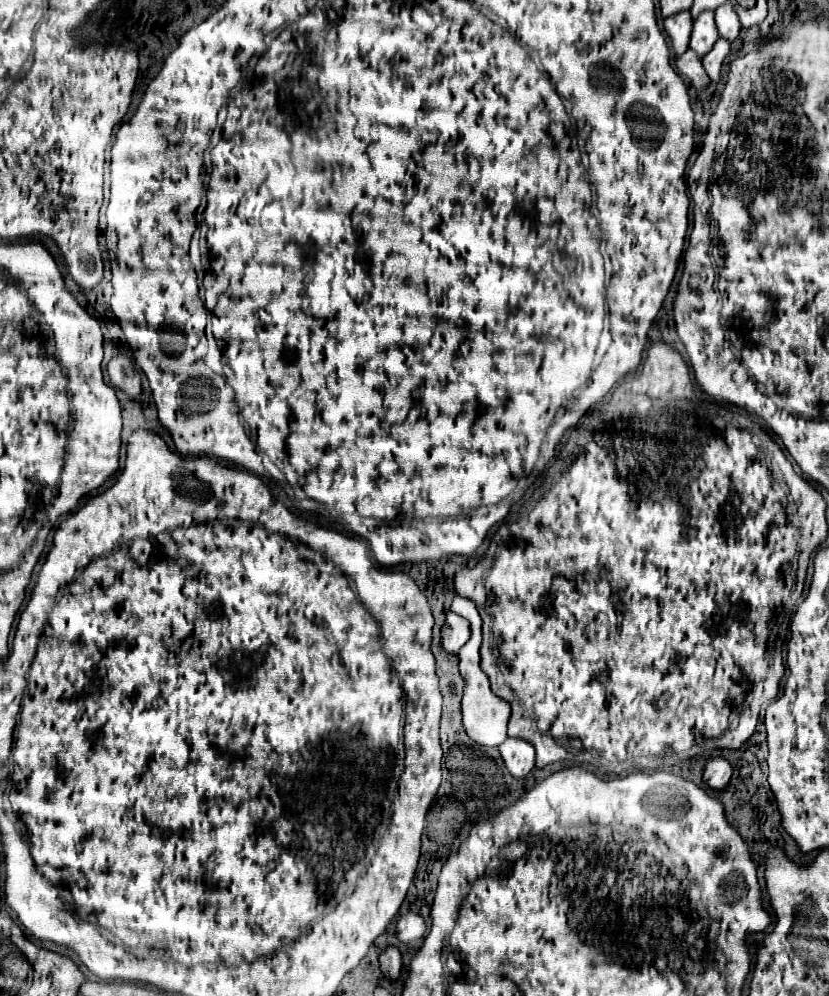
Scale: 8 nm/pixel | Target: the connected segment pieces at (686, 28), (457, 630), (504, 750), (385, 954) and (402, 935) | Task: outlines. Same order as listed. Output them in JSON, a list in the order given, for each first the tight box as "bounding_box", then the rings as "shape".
[{"bounding_box":[663,11,691,55],"shape":[[[681,11],[663,21],[663,29],[671,39],[671,47],[675,49],[675,55],[687,51],[687,39],[691,37],[691,13]]]},{"bounding_box":[441,613,469,653],"shape":[[[447,613],[447,619],[445,619],[445,625],[441,629],[441,645],[447,653],[459,653],[459,649],[467,643],[467,637],[469,637],[469,625],[467,621],[463,621],[463,617],[455,615],[455,613]]]},{"bounding_box":[499,737,535,779],"shape":[[[509,737],[505,743],[499,745],[499,753],[503,757],[507,771],[517,779],[527,777],[529,771],[535,767],[535,749],[531,743],[523,739]]]},{"bounding_box":[379,947,401,979],"shape":[[[387,947],[381,951],[379,955],[379,965],[381,965],[381,973],[385,979],[399,979],[401,977],[401,953],[397,947]]]},{"bounding_box":[395,913,425,943],"shape":[[[407,913],[397,917],[397,925],[395,925],[395,935],[399,941],[409,943],[409,941],[417,941],[421,939],[425,933],[425,921],[421,915],[417,913]]]}]

